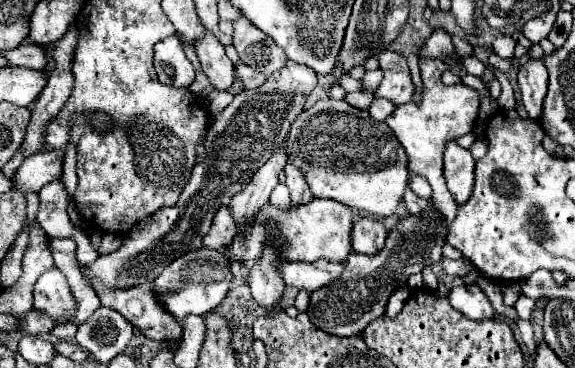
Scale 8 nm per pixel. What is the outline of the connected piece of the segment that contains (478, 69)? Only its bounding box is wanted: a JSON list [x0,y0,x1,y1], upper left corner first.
[464,56,484,76]

